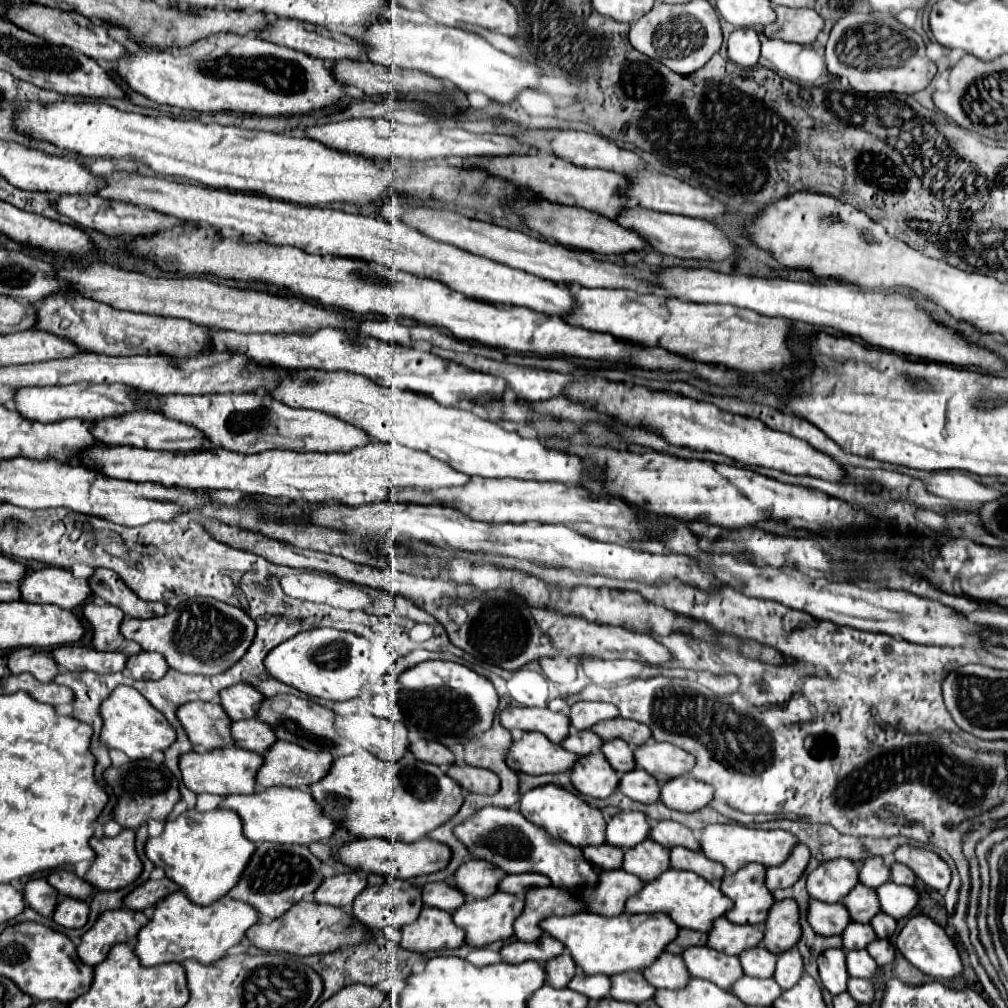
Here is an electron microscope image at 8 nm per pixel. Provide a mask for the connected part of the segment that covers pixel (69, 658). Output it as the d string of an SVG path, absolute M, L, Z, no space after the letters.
M79 644L57 646L51 650L51 656L65 670L91 670L99 674L121 672L127 660L123 652L99 652Z

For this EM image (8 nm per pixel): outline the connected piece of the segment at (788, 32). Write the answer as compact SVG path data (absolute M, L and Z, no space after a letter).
M775 6L777 20L763 28L767 38L777 38L797 44L813 44L823 28L823 18L809 8Z

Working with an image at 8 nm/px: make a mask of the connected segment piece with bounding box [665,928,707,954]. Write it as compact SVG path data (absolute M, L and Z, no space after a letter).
M679 928L679 934L673 942L669 942L665 946L667 952L673 952L673 954L679 954L683 948L687 946L703 946L707 942L705 934L703 932L697 932L697 930L687 930L687 928Z

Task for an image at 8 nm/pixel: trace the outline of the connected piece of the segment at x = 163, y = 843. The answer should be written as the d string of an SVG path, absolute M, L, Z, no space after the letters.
M185 810L177 820L165 822L165 830L157 838L149 838L145 844L147 858L165 870L165 876L173 880L195 904L207 906L213 900L225 896L239 880L239 872L247 866L247 860L255 852L255 844L243 836L241 818L233 810Z

